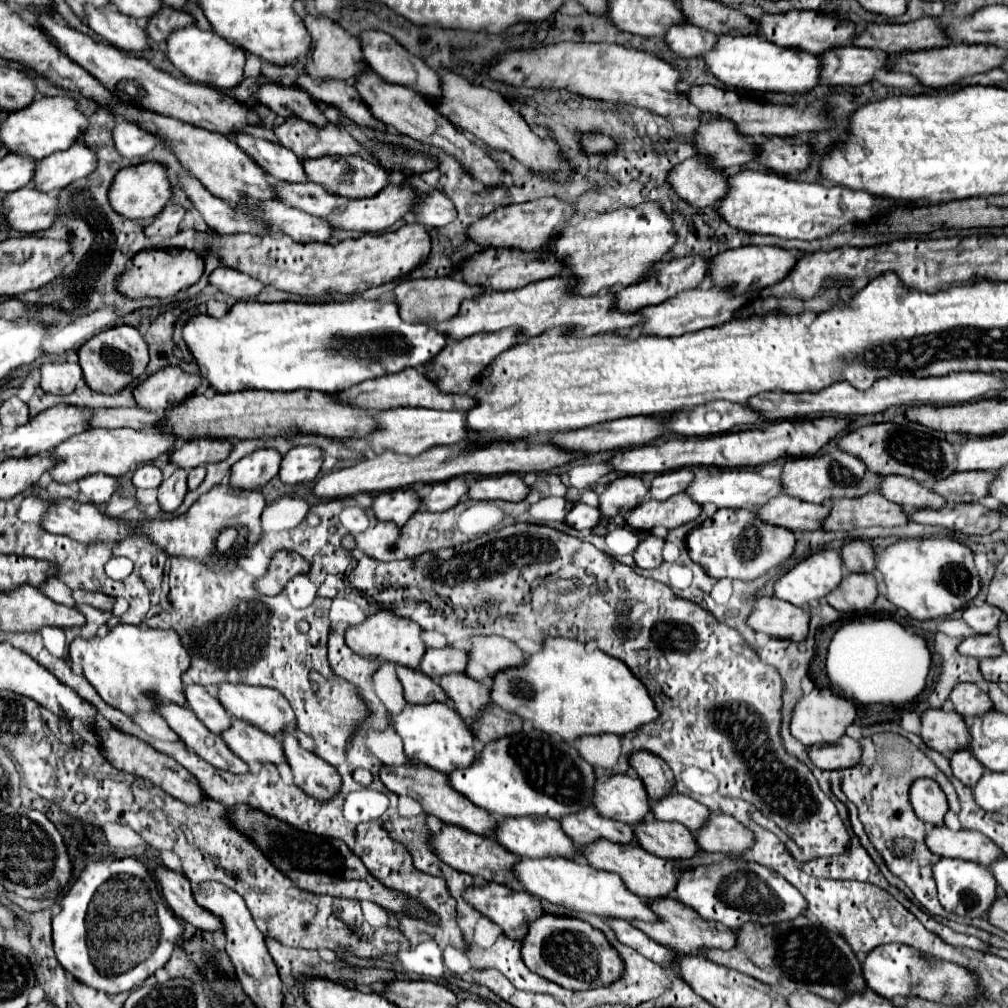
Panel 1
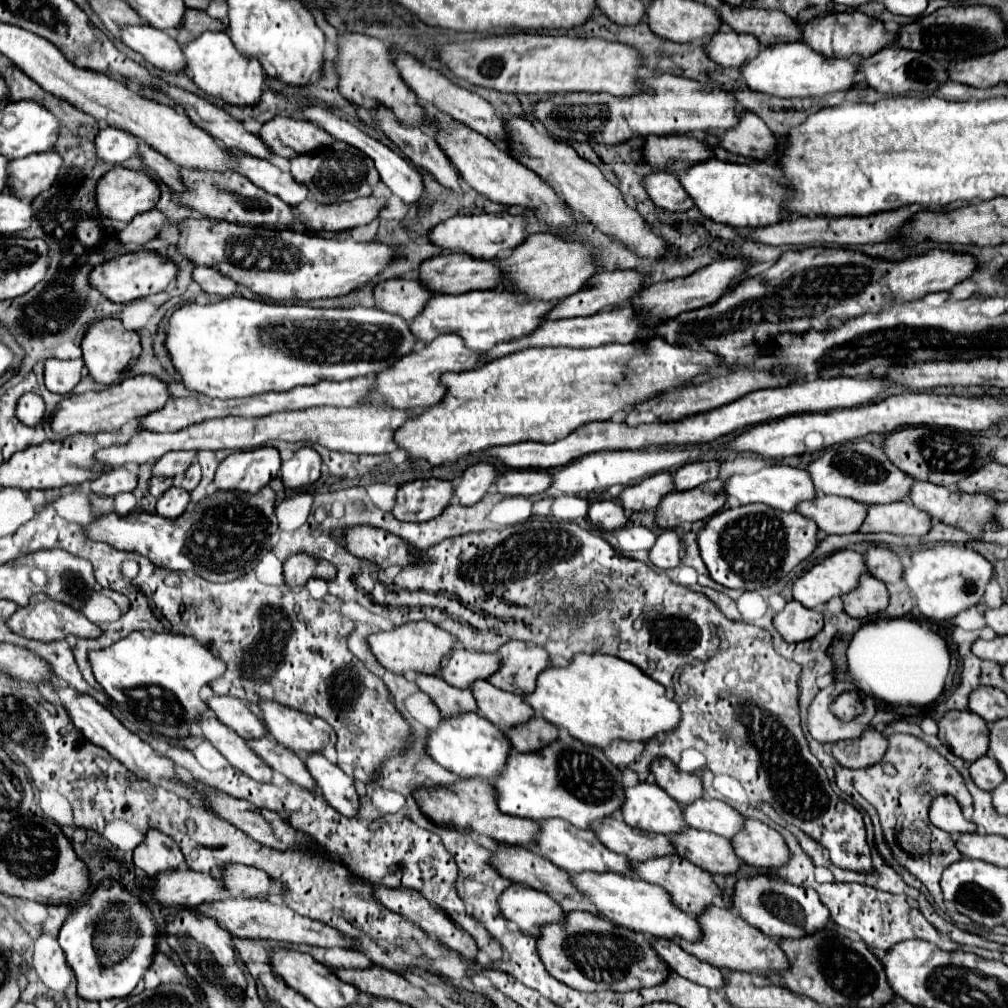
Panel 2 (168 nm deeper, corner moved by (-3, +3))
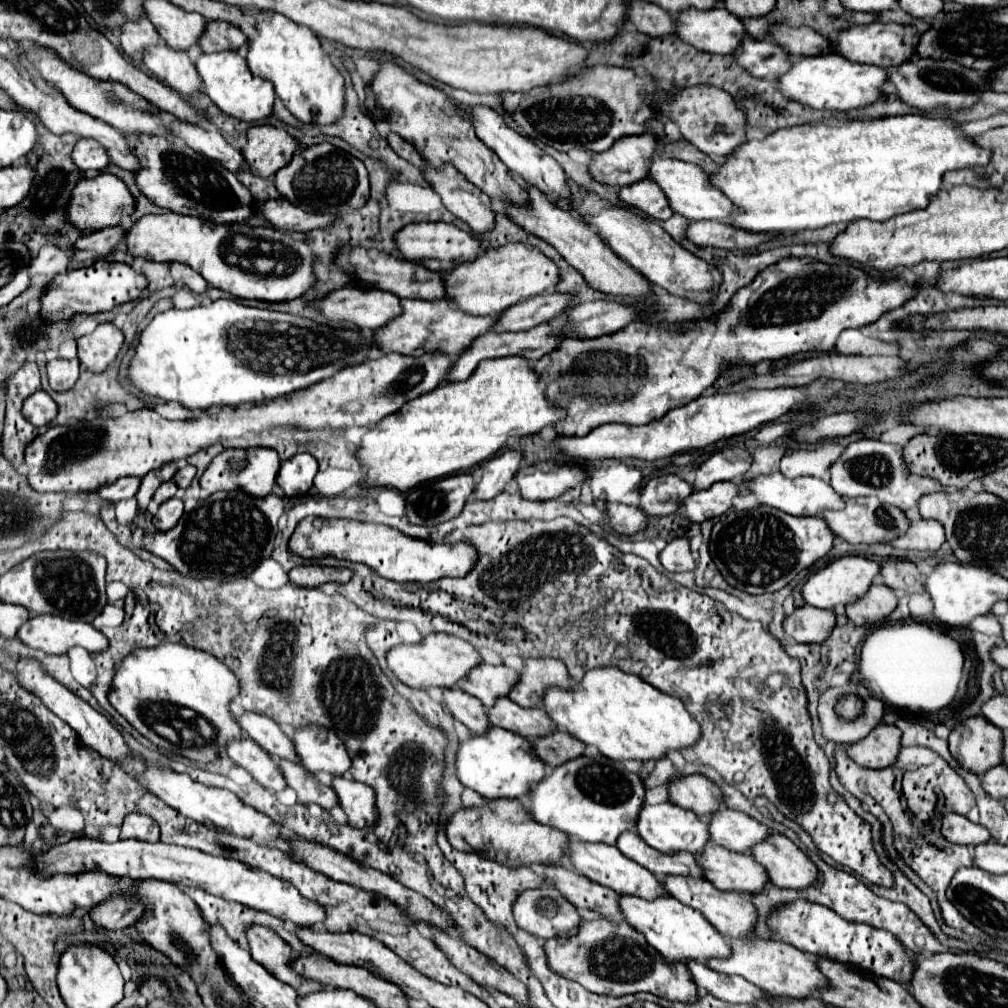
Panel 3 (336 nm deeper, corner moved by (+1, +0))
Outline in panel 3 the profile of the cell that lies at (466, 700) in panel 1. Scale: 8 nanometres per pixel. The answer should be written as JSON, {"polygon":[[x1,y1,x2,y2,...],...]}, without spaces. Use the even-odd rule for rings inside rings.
{"polygon":[[507,697,495,699,495,705,487,709,487,715,491,725,513,731,525,739,537,739,553,731,553,721,541,707,525,709]]}

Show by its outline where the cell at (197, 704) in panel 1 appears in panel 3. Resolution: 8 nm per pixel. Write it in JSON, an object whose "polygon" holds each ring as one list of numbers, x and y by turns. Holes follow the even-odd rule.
{"polygon":[[245,711,243,715,237,717,237,723,243,729,243,733,247,733,255,743,259,743,269,755,277,755,279,759,289,759,299,763,289,735,285,735,279,729,279,725,269,717]]}

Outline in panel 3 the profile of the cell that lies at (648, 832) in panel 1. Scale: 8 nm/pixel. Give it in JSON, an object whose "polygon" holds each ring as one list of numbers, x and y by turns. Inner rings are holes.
{"polygon":[[709,841,707,849,697,853,695,859,703,865,705,879,723,891,755,893,769,881,765,869,755,863,751,855,723,849,713,841]]}

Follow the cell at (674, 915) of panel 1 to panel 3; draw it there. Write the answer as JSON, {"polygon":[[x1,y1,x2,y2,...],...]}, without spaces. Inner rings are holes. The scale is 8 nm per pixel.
{"polygon":[[755,933,729,939,731,945,731,957,725,959,711,959,707,961,707,967,725,973,725,975,741,975,749,983,757,985,761,991,769,995,779,995,779,997,793,997,793,999,803,999,809,995,819,995,819,989,827,985,827,979,815,965,815,955,807,955,799,949,795,949,789,943,775,941,775,939,761,939]]}

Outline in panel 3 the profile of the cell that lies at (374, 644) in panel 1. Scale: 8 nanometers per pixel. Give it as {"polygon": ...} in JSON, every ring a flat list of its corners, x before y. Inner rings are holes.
{"polygon":[[431,633,425,635,415,645,397,645,387,651,387,665,397,675,403,685,425,689,425,687,453,687,459,679,467,675,467,671,481,663,479,653,463,639,447,635,447,633]]}

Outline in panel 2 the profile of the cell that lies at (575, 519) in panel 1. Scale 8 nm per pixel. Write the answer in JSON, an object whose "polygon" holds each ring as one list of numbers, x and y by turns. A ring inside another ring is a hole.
{"polygon":[[603,500,589,506,589,522,601,530,619,530,629,522,629,516,617,500]]}

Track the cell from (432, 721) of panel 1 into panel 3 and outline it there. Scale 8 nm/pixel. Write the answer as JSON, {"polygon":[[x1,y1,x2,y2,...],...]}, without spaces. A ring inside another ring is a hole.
{"polygon":[[489,727,483,735,471,735,471,739,459,741,459,749,455,753,455,773,465,787,477,791,485,799,523,797,529,793,531,785,541,781,545,765,539,761,527,739,501,727]]}

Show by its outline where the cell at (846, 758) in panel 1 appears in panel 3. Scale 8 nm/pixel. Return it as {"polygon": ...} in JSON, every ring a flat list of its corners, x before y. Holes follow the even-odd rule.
{"polygon":[[877,725,865,739,847,747,847,755,861,767,883,769,895,763,901,731,895,725]]}

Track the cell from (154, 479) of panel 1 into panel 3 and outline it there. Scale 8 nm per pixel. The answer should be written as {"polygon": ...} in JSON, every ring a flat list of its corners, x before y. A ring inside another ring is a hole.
{"polygon":[[167,481,167,483,163,483,163,485,155,491,153,501,155,501,155,503,163,503,163,501,171,499,175,493,177,493,177,485,175,485,173,481]]}

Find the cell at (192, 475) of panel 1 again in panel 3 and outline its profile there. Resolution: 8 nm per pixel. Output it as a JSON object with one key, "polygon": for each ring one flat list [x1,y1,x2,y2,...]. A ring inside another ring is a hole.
{"polygon":[[181,465,181,467,179,467,179,471,175,473,173,481,177,483,177,487,187,489,187,487,191,485,193,477,195,477,195,467,193,467,193,465]]}

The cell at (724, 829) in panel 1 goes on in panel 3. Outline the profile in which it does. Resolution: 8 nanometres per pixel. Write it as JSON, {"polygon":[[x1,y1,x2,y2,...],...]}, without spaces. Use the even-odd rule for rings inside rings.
{"polygon":[[771,833,767,841,761,841,751,849,751,855,767,869,769,881,777,887,799,889,811,885,817,877,817,867,785,835]]}

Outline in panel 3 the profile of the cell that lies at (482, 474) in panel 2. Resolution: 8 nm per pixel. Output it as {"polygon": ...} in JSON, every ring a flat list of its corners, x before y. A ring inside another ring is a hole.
{"polygon":[[507,451,503,455,497,455,493,459,487,459,479,465,481,481,475,485,473,497,483,501,499,495,503,487,513,479,521,465,521,453,519,451]]}

